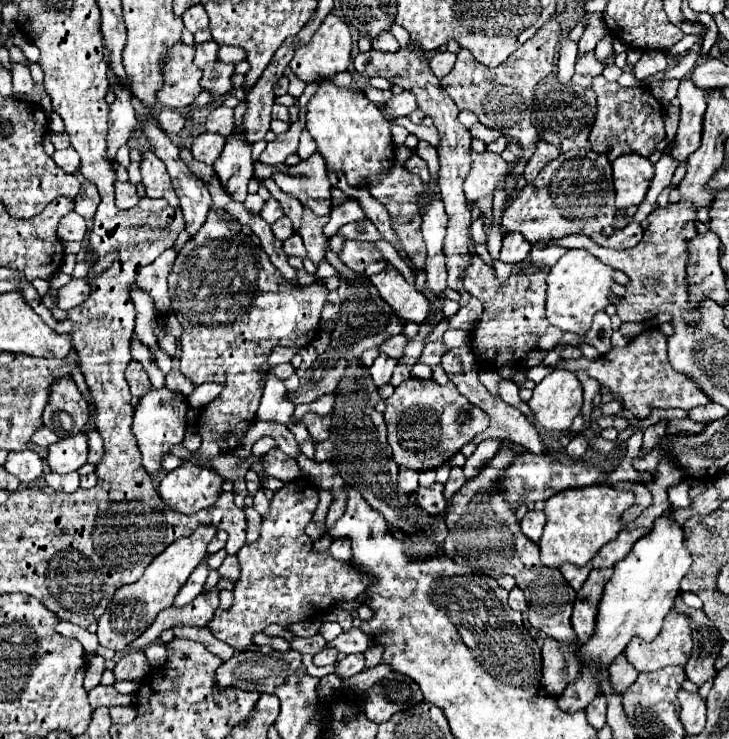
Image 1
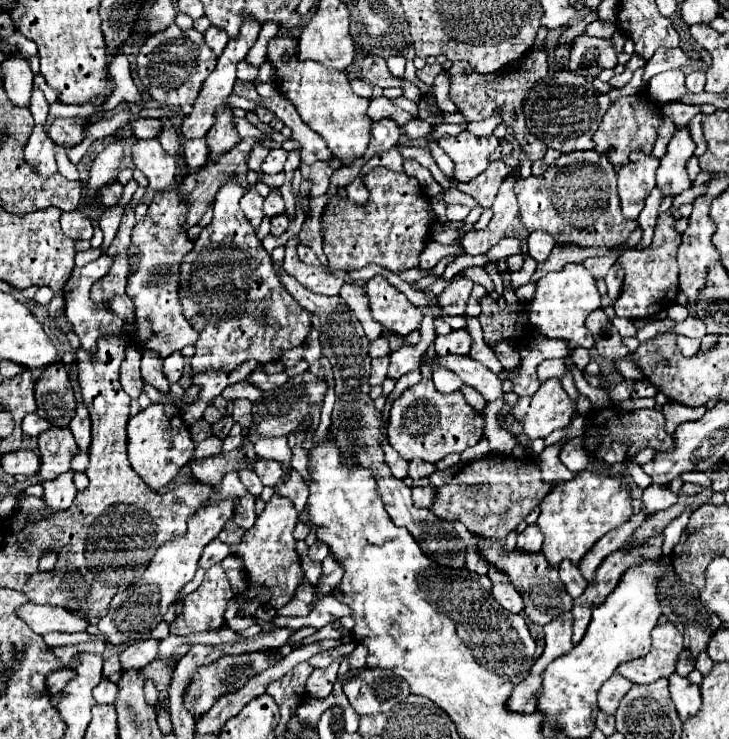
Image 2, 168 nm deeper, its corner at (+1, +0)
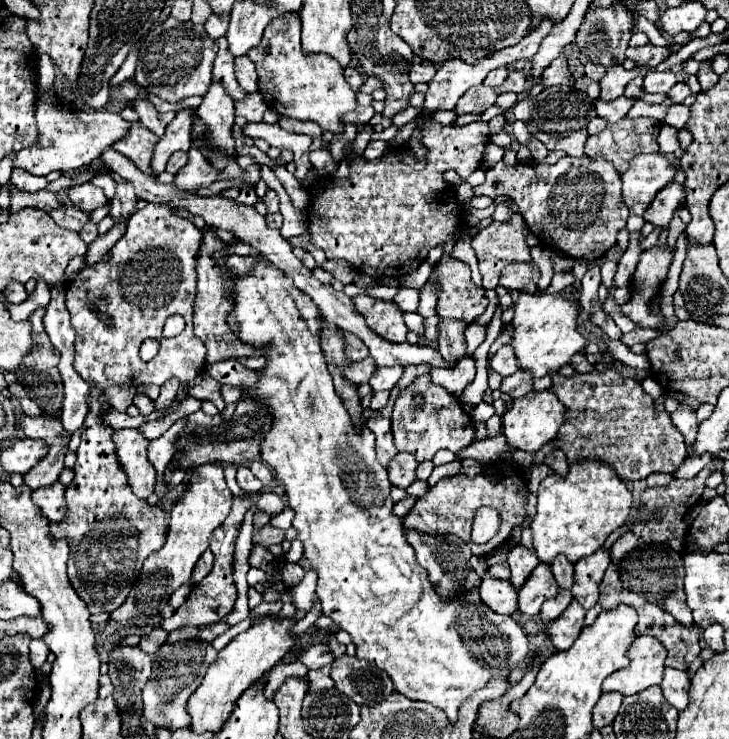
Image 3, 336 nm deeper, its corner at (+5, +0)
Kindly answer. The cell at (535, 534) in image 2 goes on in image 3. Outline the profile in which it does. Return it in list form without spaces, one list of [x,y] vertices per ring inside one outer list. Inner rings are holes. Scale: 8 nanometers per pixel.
[[[521,543],[509,551],[507,561],[511,567],[511,579],[509,581],[515,585],[515,589],[519,589],[523,585],[523,579],[527,579],[531,569],[537,567],[537,563],[539,563],[535,549],[527,549]]]

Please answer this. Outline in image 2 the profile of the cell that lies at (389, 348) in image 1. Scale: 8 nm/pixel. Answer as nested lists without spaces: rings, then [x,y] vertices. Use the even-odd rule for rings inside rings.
[[[375,339],[369,347],[369,357],[385,357],[389,355],[389,345],[387,345],[387,339]]]

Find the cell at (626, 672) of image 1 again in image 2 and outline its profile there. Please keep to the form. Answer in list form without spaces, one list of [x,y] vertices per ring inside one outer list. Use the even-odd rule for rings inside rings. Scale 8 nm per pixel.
[[[617,673],[599,689],[599,709],[605,713],[615,713],[619,707],[619,701],[623,699],[623,695],[627,695],[627,691],[631,689],[631,681],[627,681],[625,677],[619,677]]]

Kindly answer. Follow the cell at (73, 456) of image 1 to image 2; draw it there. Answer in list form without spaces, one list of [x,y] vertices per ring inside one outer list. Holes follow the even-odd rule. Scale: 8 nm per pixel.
[[[51,427],[37,437],[39,455],[41,455],[41,469],[37,473],[39,481],[57,479],[65,473],[71,465],[73,455],[79,451],[73,439],[73,433],[67,427]]]

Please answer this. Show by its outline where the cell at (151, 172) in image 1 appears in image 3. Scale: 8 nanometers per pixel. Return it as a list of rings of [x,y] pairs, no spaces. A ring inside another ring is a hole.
[[[133,123],[127,139],[121,139],[119,143],[115,143],[113,149],[125,155],[143,173],[153,175],[151,159],[153,159],[153,149],[157,141],[159,139],[151,131],[147,131],[147,127],[143,127],[141,123]]]

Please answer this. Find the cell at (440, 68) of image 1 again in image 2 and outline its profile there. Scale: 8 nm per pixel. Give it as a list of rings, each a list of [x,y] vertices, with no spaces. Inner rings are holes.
[[[427,63],[423,69],[417,69],[417,79],[421,81],[421,83],[425,83],[425,85],[431,85],[433,83],[433,79],[439,75],[443,71],[443,67],[439,65],[439,63]]]

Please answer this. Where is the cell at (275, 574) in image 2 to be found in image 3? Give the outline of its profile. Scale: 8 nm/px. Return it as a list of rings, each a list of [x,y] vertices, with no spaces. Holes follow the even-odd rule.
[[[267,523],[267,525],[259,527],[259,529],[253,529],[253,543],[261,545],[261,547],[265,547],[265,549],[269,549],[273,543],[281,543],[283,539],[285,539],[285,537],[283,537],[281,529],[273,527],[271,523]]]

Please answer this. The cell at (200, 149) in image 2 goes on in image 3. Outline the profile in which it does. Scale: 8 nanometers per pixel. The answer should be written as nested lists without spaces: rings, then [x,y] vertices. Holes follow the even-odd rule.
[[[175,151],[175,155],[171,155],[171,159],[169,159],[169,163],[167,163],[167,173],[171,173],[171,175],[175,175],[185,163],[187,163],[187,153],[185,151]]]

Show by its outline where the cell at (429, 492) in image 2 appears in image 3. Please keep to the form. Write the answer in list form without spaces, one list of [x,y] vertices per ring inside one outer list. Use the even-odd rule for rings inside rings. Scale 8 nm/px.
[[[405,497],[405,499],[401,499],[399,503],[395,503],[393,511],[395,511],[397,517],[405,517],[405,515],[413,509],[415,503],[417,503],[417,497]]]

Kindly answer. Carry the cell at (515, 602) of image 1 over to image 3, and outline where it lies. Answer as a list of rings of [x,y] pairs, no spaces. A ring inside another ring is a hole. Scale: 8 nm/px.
[[[485,575],[479,587],[479,595],[483,597],[483,603],[487,603],[495,613],[513,615],[517,611],[517,593],[509,581]]]

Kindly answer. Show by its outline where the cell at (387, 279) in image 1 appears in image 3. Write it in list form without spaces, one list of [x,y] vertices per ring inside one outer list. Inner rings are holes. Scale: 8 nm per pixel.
[[[359,293],[353,297],[357,311],[367,319],[367,325],[381,337],[393,343],[403,343],[407,335],[407,325],[403,321],[403,311],[395,301],[381,301],[369,297],[367,293]]]

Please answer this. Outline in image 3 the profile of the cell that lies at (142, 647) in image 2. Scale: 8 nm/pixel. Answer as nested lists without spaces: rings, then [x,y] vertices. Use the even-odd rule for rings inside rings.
[[[155,629],[155,631],[151,631],[149,635],[145,635],[145,637],[141,637],[141,643],[137,645],[143,653],[147,653],[147,655],[153,655],[161,645],[163,645],[163,641],[165,641],[165,637],[167,637],[167,631],[165,629]]]

